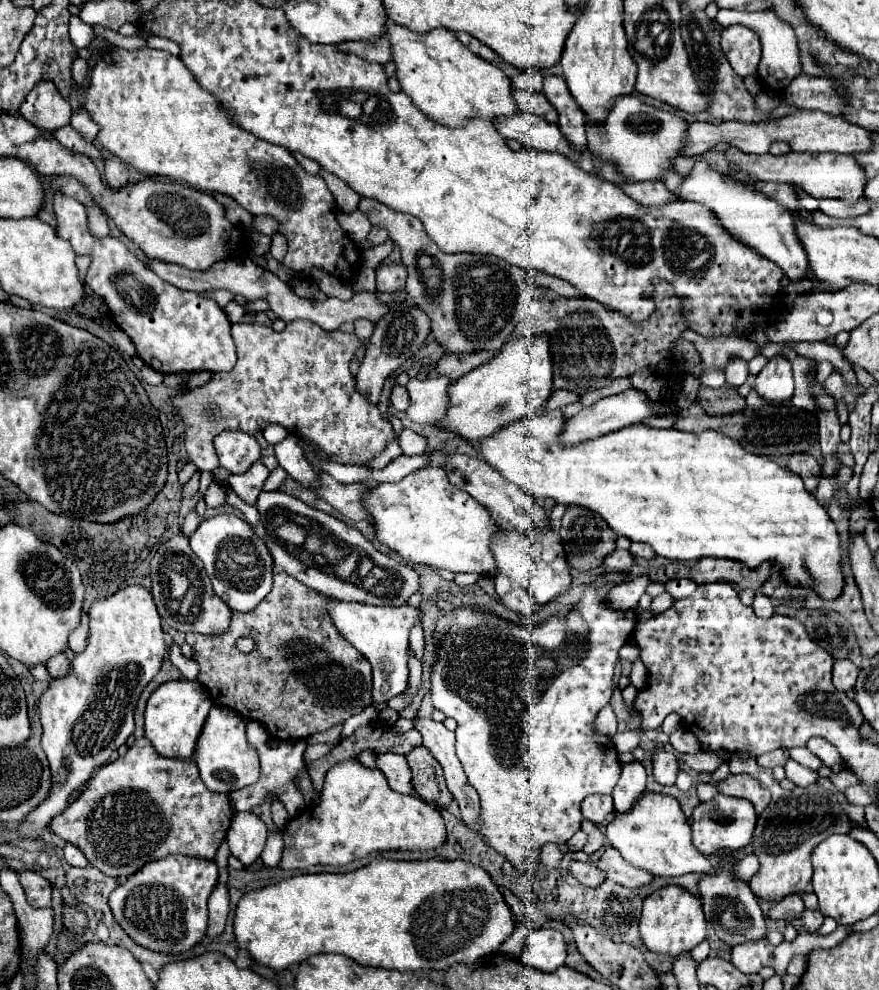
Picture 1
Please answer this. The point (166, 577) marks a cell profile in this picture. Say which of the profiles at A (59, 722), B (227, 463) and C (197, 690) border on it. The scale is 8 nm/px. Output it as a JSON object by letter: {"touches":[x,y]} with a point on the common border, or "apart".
{"A":{"touches":[156,607]},"B":"apart","C":"apart"}

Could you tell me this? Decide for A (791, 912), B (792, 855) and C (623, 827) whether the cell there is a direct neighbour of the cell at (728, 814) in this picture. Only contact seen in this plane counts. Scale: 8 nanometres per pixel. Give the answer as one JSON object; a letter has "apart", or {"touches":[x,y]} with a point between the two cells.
{"A":"apart","B":{"touches":[753,830]},"C":{"touches":[693,844]}}

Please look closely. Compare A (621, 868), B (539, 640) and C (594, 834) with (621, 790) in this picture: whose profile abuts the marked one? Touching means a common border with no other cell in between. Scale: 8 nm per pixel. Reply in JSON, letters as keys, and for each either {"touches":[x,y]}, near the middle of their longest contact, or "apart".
{"A":"apart","B":{"touches":[618,776]},"C":"apart"}

